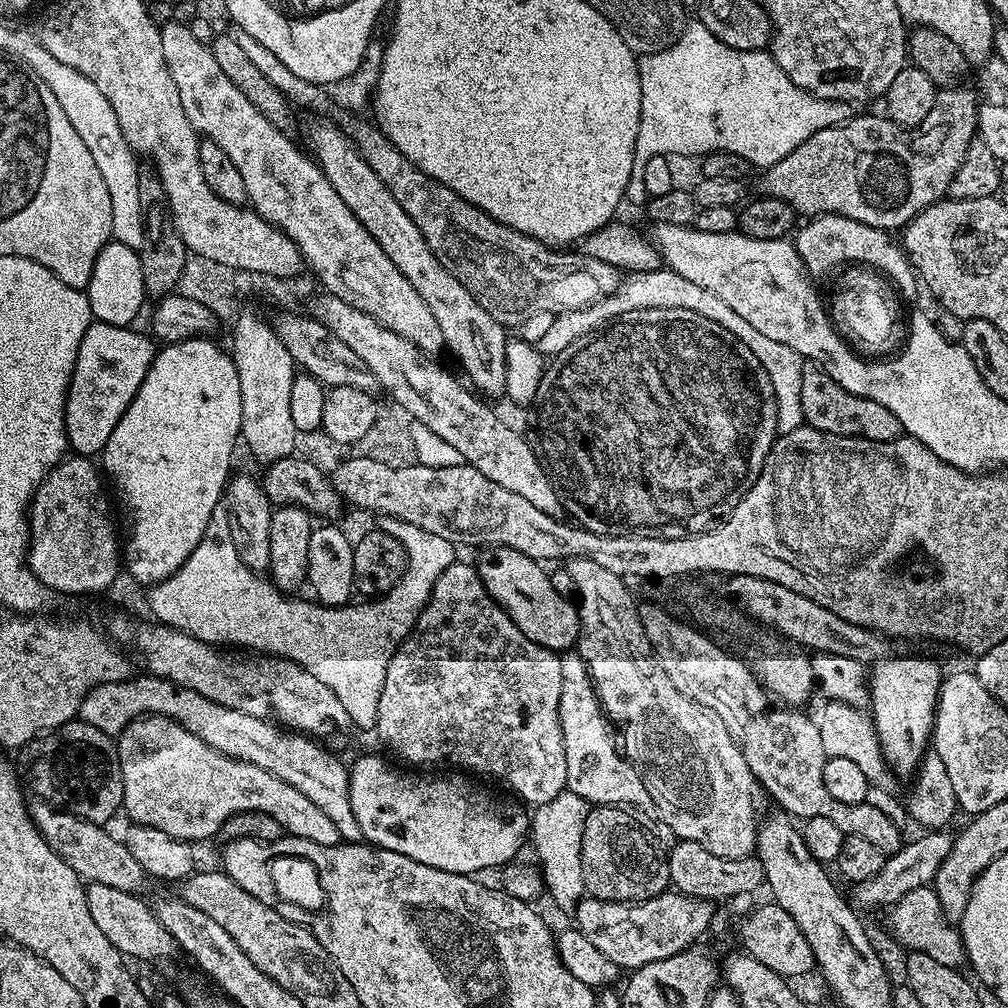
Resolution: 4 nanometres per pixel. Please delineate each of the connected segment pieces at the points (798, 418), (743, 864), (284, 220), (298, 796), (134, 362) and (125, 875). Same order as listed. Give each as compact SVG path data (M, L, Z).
M661 266L652 272L652 306L648 306L648 310L694 310L694 314L702 314L702 318L710 318L710 322L718 322L718 326L730 330L734 338L746 342L746 346L750 346L751 352L754 353L754 358L762 362L762 370L770 374L770 386L774 386L776 395L777 433L783 434L801 428L804 424L802 366L806 361L797 352L790 350L790 346L782 346L782 342L774 342L774 338L761 334L752 323L746 322L746 318L741 318L724 299L718 298L718 294L682 278L682 274L670 270L667 266Z
M676 840L673 845L666 852L668 879L671 887L684 896L719 902L727 896L744 896L747 892L756 892L765 887L762 862L755 854L741 860L731 860L710 854L710 850L706 850L706 846L698 846L698 842Z
M171 20L169 24L160 24L160 37L162 38L162 58L166 58L166 66L170 70L170 78L174 78L174 86L178 86L178 98L182 102L182 110L186 110L186 118L190 118L190 126L205 140L212 140L230 157L230 162L238 166L238 174L242 174L242 182L246 182L248 191L247 203L266 222L273 224L275 228L280 228L298 246L302 254L307 271L313 272L320 279L320 284L325 293L329 296L342 298L342 302L350 302L358 310L370 314L382 326L394 330L402 338L414 342L423 352L437 354L444 352L446 345L442 338L442 326L438 326L438 318L430 314L430 306L422 302L422 294L410 286L408 279L386 258L382 246L358 222L358 218L338 198L338 190L330 186L326 174L320 169L319 164L307 151L300 152L300 148L288 137L289 133L283 128L275 128L226 78L226 74L218 67L218 61L214 59L211 47L201 44L191 34L187 23L179 20Z
M140 716L131 720L118 733L115 741L116 754L120 757L120 773L124 787L123 811L128 811L129 821L142 826L154 826L154 830L163 830L170 838L197 842L208 840L219 833L220 827L230 817L239 812L261 812L270 814L274 822L278 822L289 836L306 838L310 842L318 842L318 846L334 846L341 843L338 826L333 820L314 806L302 790L294 790L290 782L282 782L274 774L262 770L262 766L254 766L249 760L235 760L232 756L214 750L198 734L190 734L186 726L168 716Z
M94 320L83 335L64 403L64 431L77 455L90 458L103 451L156 357L155 341L134 329Z
M39 798L28 804L28 815L32 817L42 838L46 838L48 845L58 854L58 858L62 858L70 870L77 872L81 880L114 886L114 890L126 890L133 894L141 891L139 888L146 881L146 874L119 835L111 836L107 827L92 824L89 820L79 820L74 814L55 808Z

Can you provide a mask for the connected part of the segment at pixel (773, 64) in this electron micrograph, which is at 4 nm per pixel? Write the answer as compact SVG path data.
M692 22L683 34L666 50L658 50L649 56L639 57L640 85L642 86L642 110L638 138L634 146L634 166L630 170L630 182L624 191L627 203L643 205L649 199L642 174L646 162L655 156L697 156L703 158L710 152L729 152L748 160L749 165L763 170L782 162L790 150L802 146L810 134L826 130L835 124L846 124L854 115L851 103L842 100L820 100L804 92L785 74L776 59L767 51L751 52L734 50L726 42L718 42L706 26Z

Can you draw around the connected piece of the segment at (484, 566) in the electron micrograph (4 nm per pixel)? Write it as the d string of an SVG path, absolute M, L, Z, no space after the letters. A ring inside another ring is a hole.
M493 547L481 552L484 552L478 563L481 582L527 638L557 654L571 649L579 641L580 613L577 605L554 590L551 575L541 561L532 560L526 554L518 554L518 550L509 548Z

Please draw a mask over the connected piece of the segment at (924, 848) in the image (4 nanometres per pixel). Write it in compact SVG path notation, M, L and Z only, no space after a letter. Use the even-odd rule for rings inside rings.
M930 830L930 832L910 843L908 841L901 845L901 848L891 853L884 861L881 870L874 874L874 877L864 879L862 882L853 885L853 901L857 907L872 908L882 906L889 908L900 901L911 890L929 887L936 877L937 870L945 861L946 855L950 852L953 835L946 830Z

